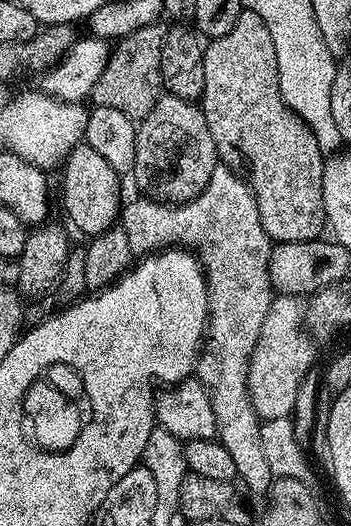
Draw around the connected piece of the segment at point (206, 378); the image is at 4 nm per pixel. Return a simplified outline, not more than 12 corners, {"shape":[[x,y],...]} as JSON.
{"shape":[[217,166],[184,204],[126,201],[132,253],[207,277],[194,375],[236,477],[270,485],[247,371],[273,299],[251,185]]}

